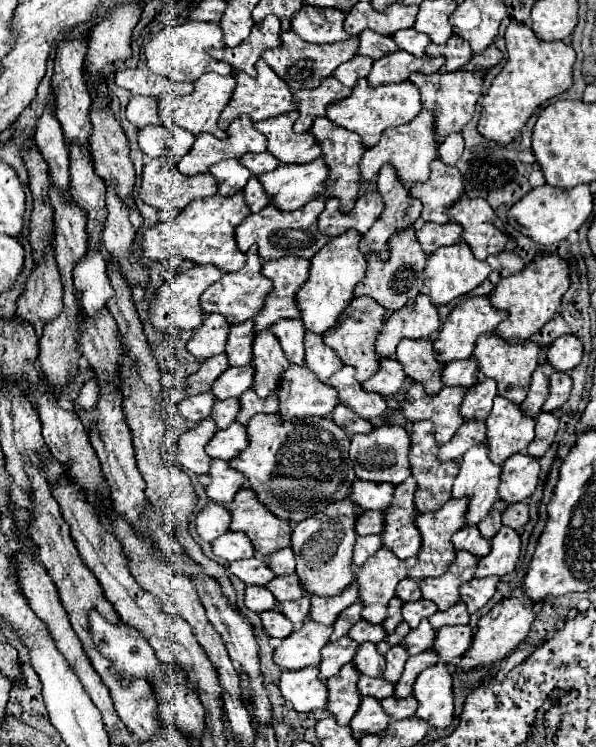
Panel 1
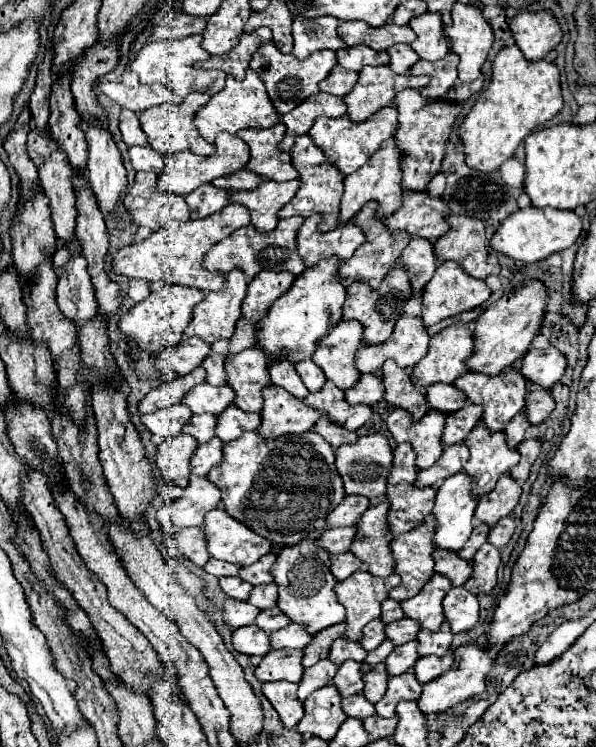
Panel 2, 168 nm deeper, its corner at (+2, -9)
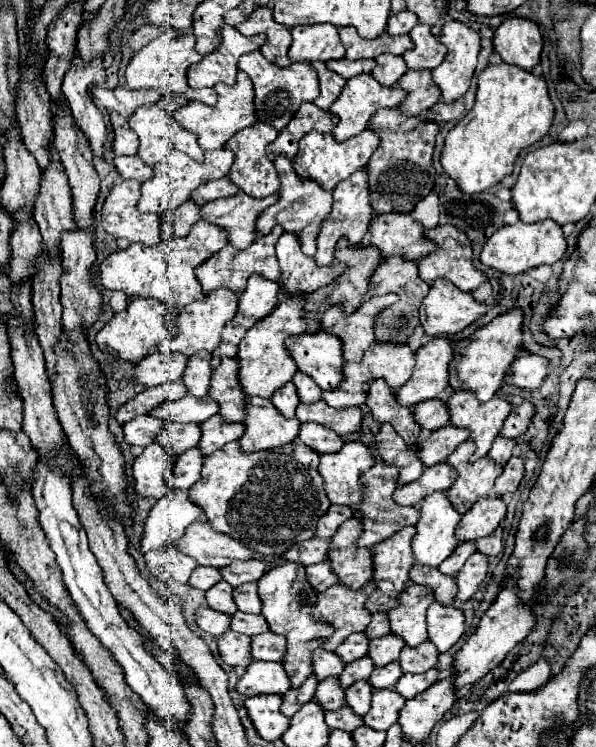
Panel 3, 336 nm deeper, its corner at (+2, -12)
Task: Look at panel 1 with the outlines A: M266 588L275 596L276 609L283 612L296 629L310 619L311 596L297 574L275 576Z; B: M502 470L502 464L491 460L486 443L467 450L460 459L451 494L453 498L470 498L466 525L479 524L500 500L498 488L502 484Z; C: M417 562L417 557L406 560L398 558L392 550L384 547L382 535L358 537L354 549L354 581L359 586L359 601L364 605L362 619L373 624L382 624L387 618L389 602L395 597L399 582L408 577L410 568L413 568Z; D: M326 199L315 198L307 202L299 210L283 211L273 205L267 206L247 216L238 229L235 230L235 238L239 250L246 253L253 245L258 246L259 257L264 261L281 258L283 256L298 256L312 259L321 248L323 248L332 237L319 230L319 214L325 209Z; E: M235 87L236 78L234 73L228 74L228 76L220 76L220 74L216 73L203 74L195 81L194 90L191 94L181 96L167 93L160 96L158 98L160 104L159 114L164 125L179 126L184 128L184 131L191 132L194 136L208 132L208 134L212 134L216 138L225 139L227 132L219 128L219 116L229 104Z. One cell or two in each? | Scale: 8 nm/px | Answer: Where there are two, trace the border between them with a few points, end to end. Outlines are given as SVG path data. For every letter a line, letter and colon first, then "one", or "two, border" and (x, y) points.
A: two, border (309, 596), (305, 595), (299, 599), (277, 603)
B: one
C: two, border (383, 547), (369, 557), (355, 568)
D: one
E: one

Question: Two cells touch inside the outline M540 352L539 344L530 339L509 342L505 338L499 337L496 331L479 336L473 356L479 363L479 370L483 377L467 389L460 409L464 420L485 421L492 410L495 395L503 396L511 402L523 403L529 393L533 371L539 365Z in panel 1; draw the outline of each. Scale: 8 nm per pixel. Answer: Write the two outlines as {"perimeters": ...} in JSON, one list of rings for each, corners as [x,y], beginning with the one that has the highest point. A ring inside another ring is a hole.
{"perimeters":[[[[491,331],[479,336],[473,356],[479,363],[481,376],[496,380],[497,395],[503,396],[511,402],[523,403],[529,393],[533,371],[539,365],[540,352],[539,344],[530,339],[509,342],[505,338],[499,337],[496,331]]],[[[482,377],[469,387],[460,409],[464,420],[485,421],[492,410],[495,395],[497,395],[497,383],[489,377]]]]}

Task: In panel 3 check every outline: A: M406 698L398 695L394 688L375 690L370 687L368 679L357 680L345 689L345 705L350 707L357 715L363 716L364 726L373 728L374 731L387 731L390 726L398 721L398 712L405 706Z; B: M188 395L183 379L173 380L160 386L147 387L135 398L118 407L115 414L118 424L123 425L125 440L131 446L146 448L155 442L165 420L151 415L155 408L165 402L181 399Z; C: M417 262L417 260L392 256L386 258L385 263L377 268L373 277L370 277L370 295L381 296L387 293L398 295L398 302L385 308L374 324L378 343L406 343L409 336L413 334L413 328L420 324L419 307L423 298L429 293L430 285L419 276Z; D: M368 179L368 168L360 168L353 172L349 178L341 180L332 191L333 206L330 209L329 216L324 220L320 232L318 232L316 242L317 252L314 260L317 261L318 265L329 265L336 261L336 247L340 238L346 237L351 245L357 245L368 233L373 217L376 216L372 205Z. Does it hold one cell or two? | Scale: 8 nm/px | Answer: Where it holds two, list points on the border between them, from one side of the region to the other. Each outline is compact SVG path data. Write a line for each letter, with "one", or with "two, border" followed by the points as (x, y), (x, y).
A: two, border (374, 689), (369, 701), (369, 709), (364, 716)
B: two, border (150, 413), (137, 415), (123, 425)
C: one
D: one

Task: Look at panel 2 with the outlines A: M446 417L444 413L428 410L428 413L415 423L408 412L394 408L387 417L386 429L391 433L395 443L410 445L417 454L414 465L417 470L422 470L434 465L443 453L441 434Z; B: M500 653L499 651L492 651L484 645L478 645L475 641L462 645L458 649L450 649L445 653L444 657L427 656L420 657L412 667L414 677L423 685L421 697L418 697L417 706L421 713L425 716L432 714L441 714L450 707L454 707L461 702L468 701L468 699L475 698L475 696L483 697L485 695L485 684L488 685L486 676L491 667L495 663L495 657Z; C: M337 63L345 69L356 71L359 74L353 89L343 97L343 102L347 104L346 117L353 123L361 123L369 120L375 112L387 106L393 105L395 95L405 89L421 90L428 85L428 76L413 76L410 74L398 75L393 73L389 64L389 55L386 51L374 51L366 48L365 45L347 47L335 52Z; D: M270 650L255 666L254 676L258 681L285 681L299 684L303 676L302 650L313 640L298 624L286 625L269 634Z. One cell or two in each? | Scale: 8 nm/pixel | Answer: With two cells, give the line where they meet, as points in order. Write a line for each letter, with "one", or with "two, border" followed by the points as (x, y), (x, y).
A: one
B: two, border (455, 650), (453, 653), (453, 664), (435, 679), (422, 684)
C: two, border (387, 65), (366, 65), (358, 72)
D: two, border (302, 649), (278, 648), (270, 650)

